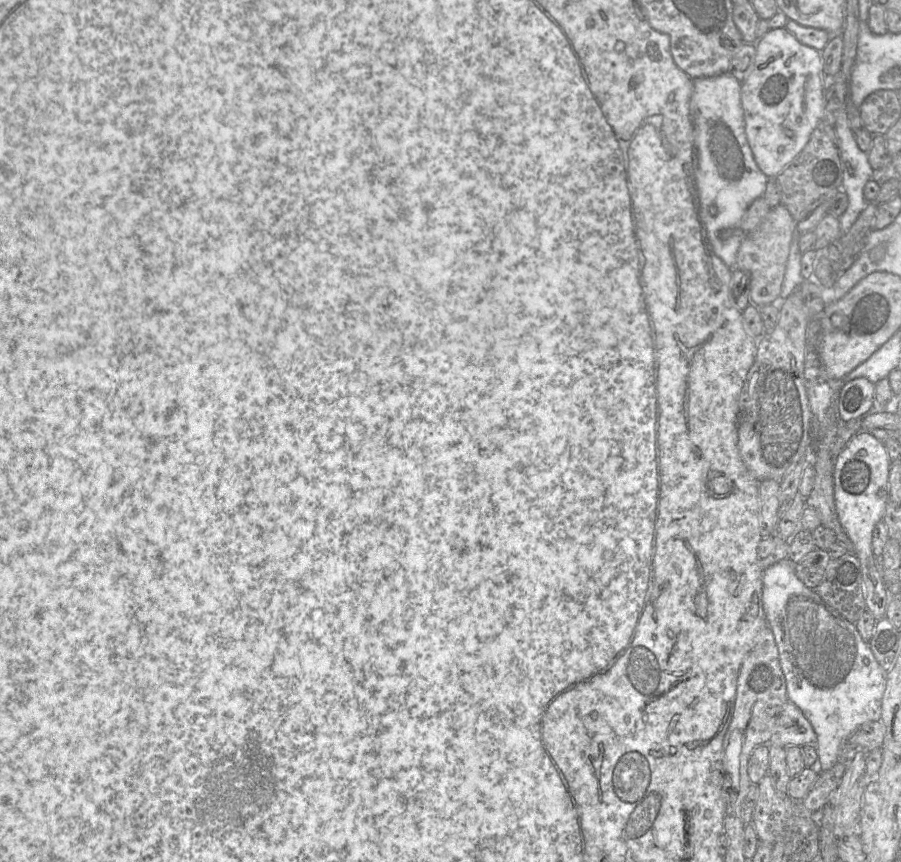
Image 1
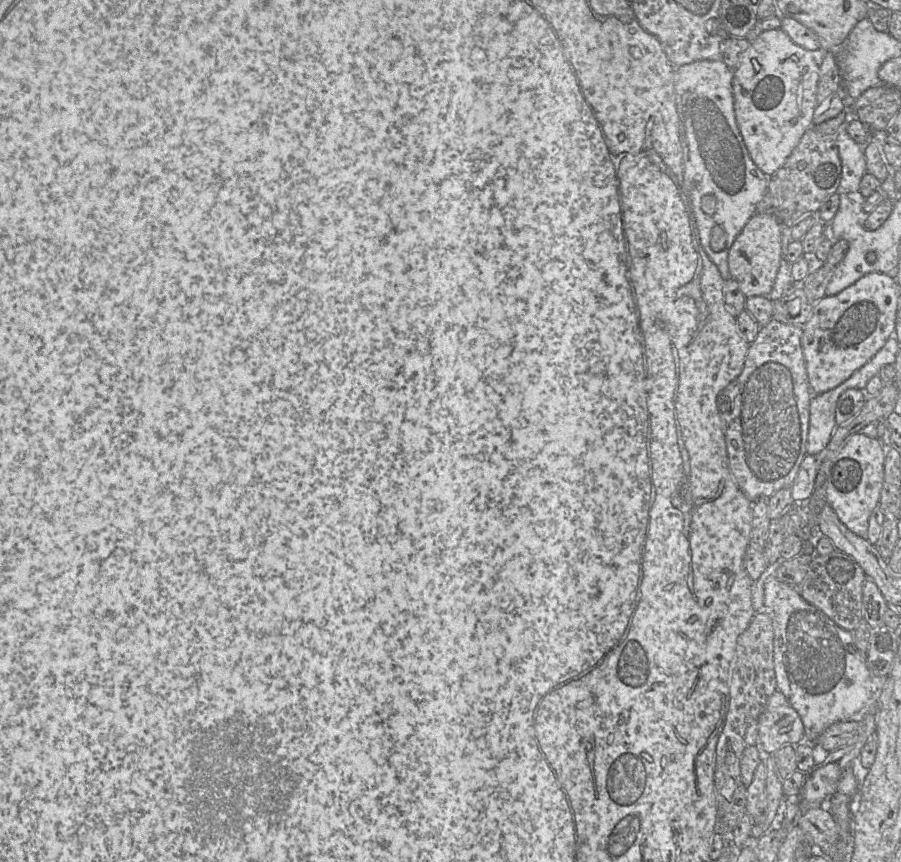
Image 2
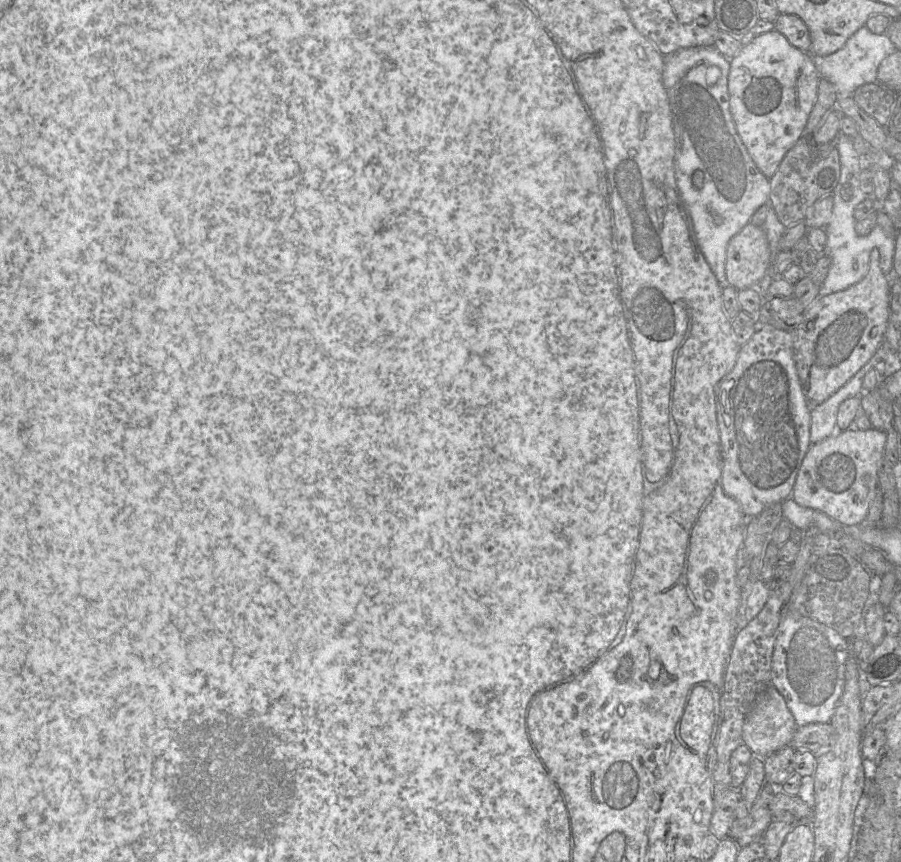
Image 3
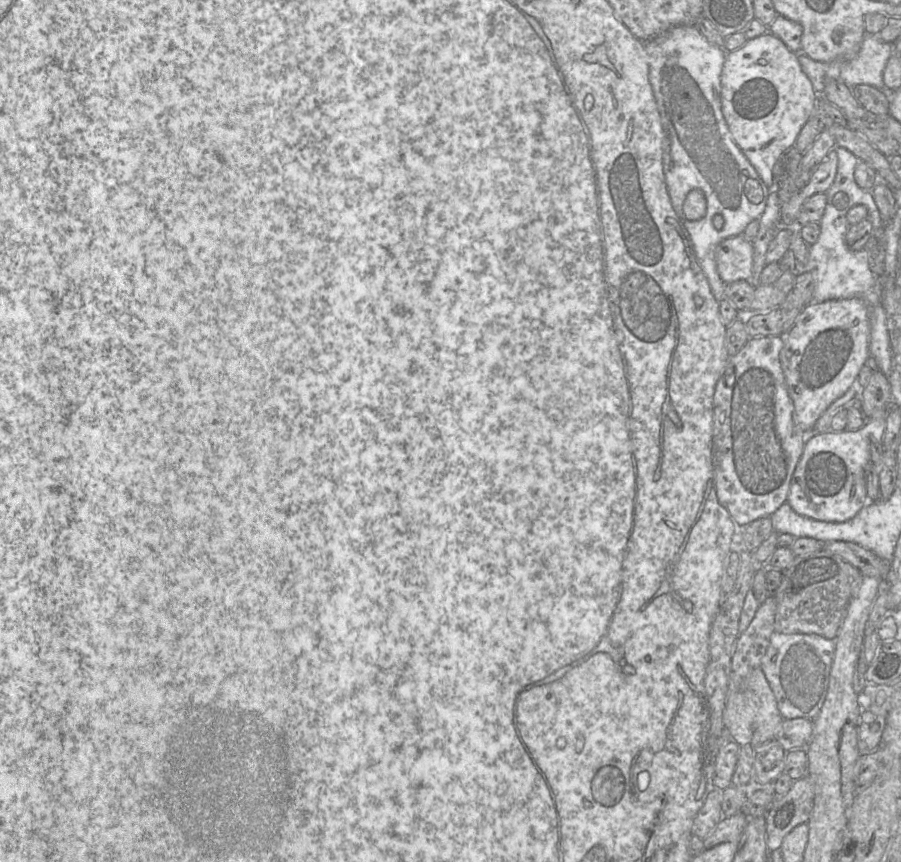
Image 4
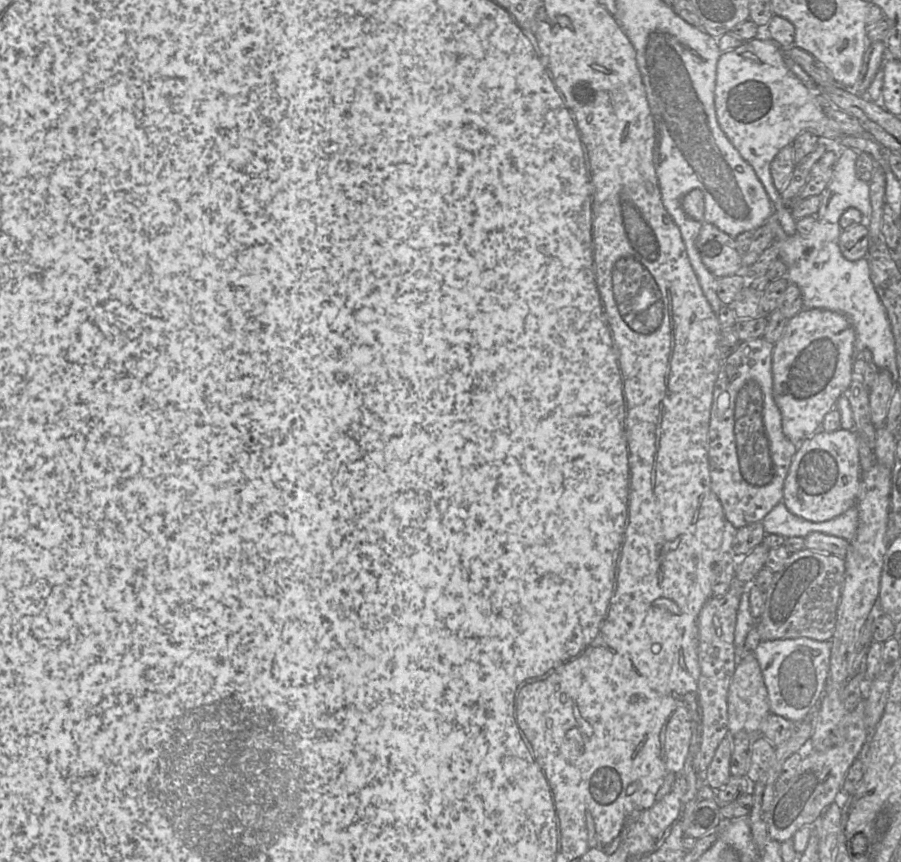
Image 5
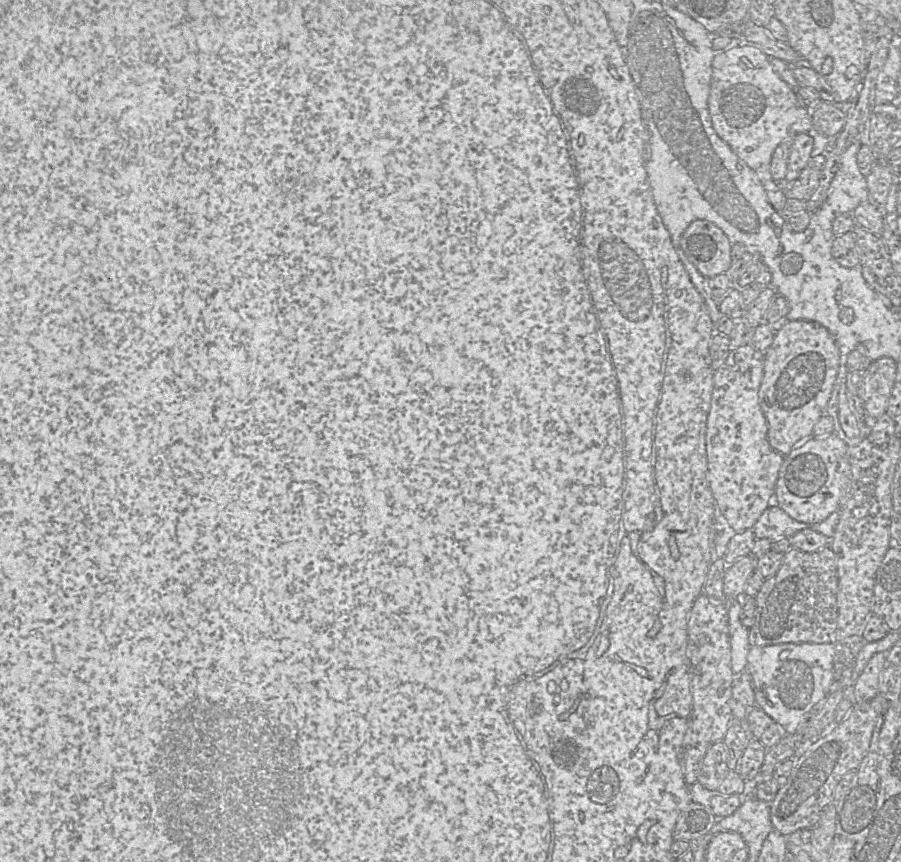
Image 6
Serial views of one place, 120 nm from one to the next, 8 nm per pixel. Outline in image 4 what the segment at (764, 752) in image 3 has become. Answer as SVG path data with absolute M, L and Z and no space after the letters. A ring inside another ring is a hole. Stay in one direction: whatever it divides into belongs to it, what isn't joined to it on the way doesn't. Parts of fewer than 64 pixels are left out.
M761 667L753 669L736 692L727 695L723 722L730 737L738 745L756 747L775 739L783 721L774 693Z

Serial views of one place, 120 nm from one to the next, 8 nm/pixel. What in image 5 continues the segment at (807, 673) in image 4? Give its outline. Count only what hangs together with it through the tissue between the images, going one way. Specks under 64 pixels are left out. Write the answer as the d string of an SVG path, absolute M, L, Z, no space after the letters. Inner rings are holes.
M810 638L779 639L762 641L753 652L760 665L768 692L770 713L781 716L794 723L804 720L817 702L822 700L830 670L832 640L817 641Z

